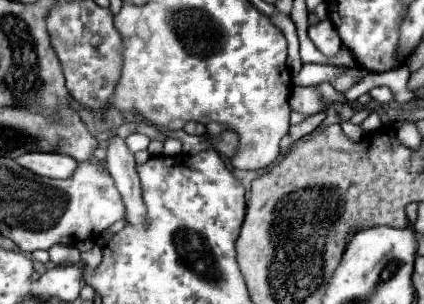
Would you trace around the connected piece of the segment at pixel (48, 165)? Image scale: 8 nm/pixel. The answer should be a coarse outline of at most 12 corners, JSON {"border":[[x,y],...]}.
{"border":[[26,153],[18,165],[42,177],[66,179],[76,161],[60,153]]}

